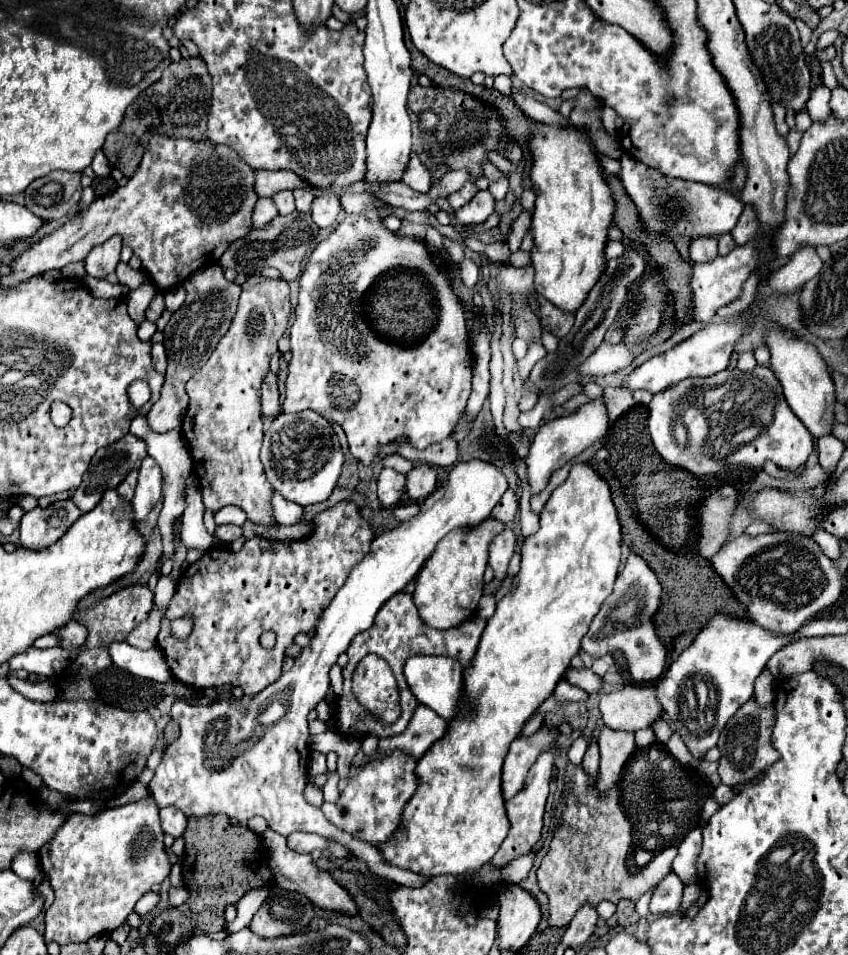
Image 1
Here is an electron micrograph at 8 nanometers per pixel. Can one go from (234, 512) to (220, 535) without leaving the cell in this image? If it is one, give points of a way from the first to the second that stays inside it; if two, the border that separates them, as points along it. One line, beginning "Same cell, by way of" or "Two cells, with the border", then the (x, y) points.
Two cells, with the border (217, 525), (223, 526), (224, 524), (233, 524), (242, 526)

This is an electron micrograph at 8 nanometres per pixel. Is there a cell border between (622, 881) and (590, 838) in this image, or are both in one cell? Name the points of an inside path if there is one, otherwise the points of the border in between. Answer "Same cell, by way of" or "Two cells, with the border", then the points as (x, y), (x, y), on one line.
Same cell, by way of (605, 838)

